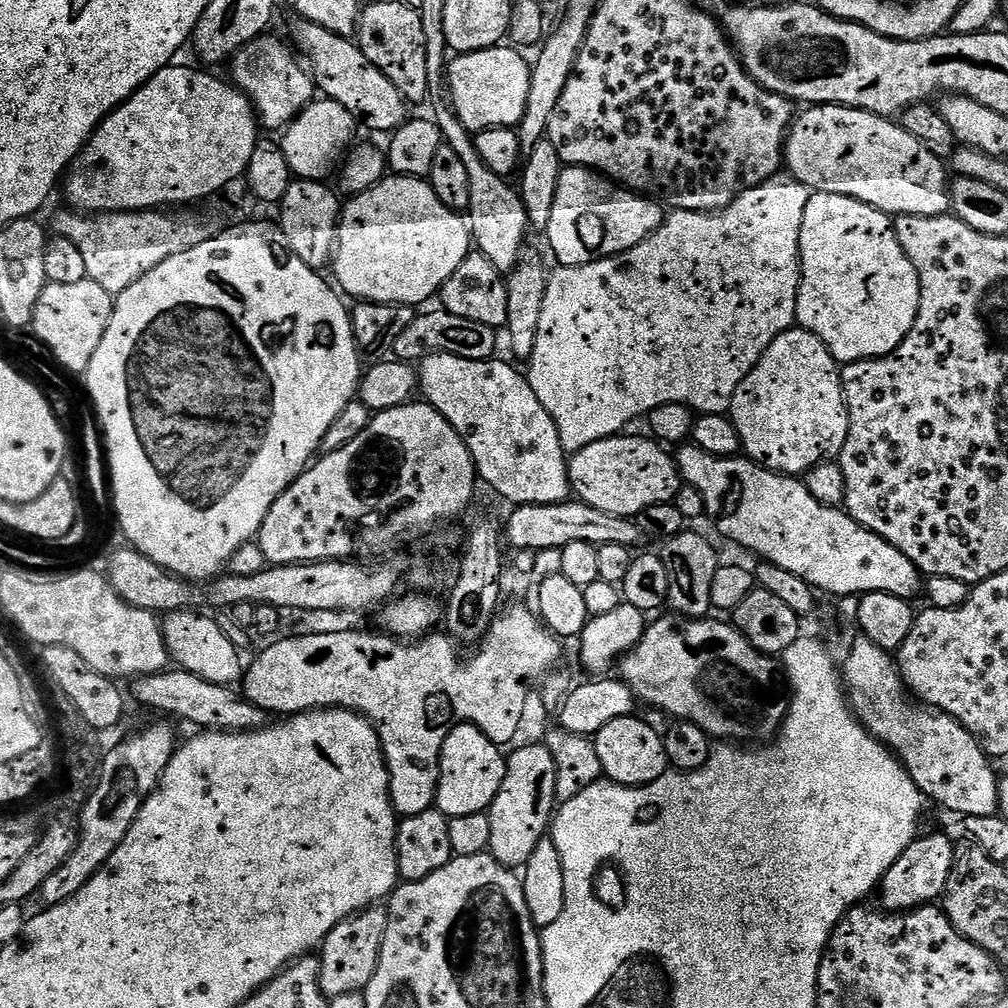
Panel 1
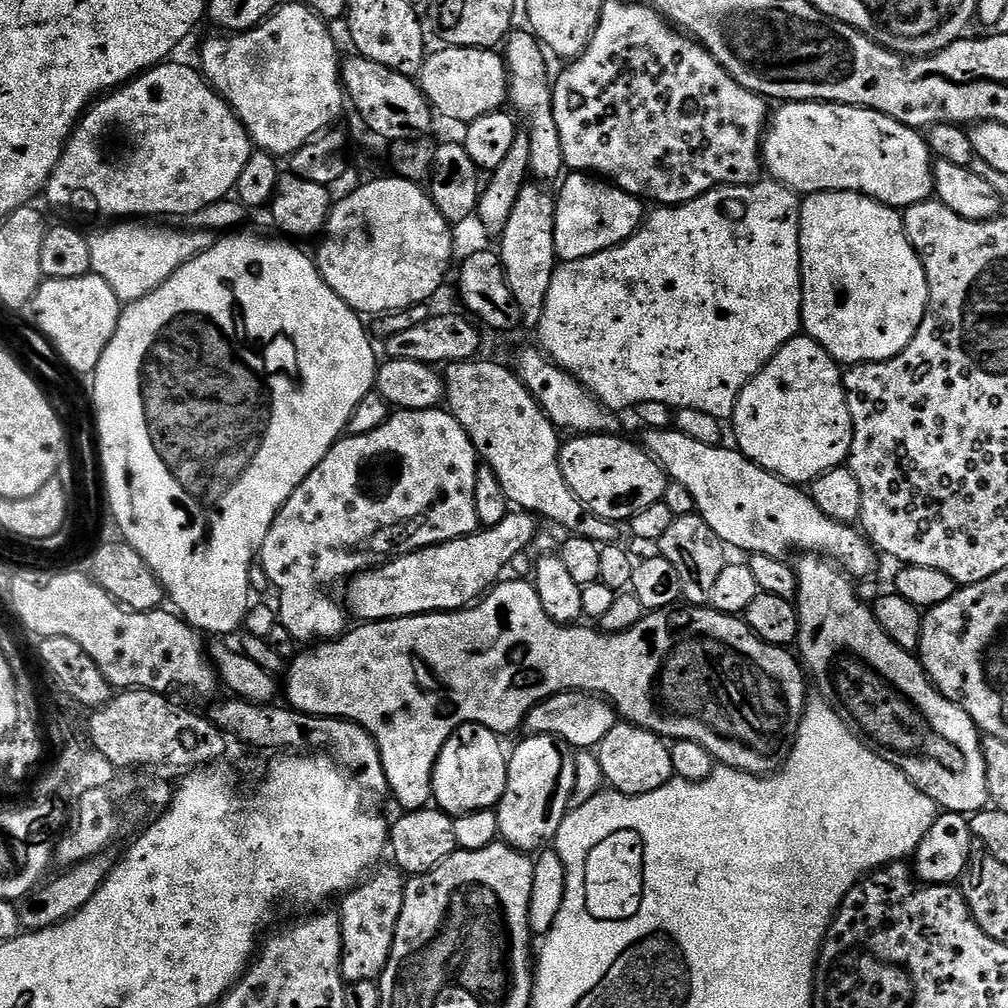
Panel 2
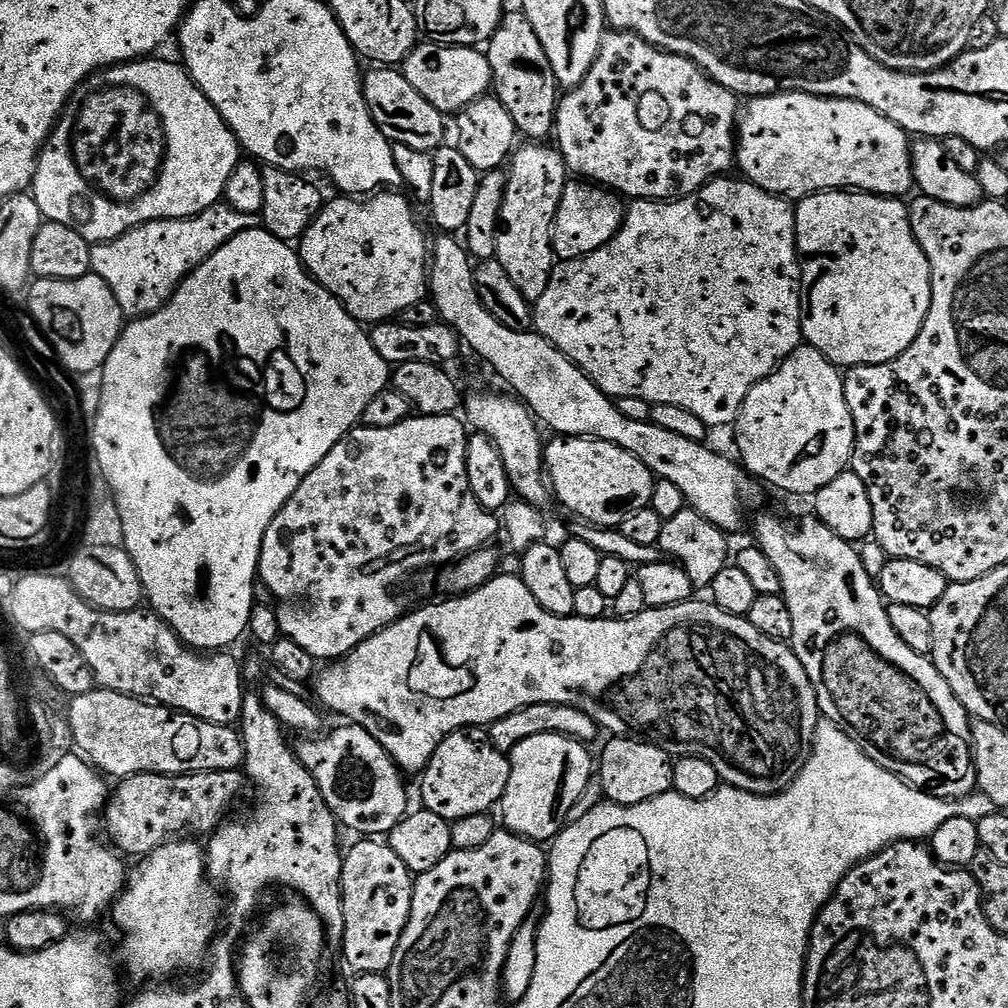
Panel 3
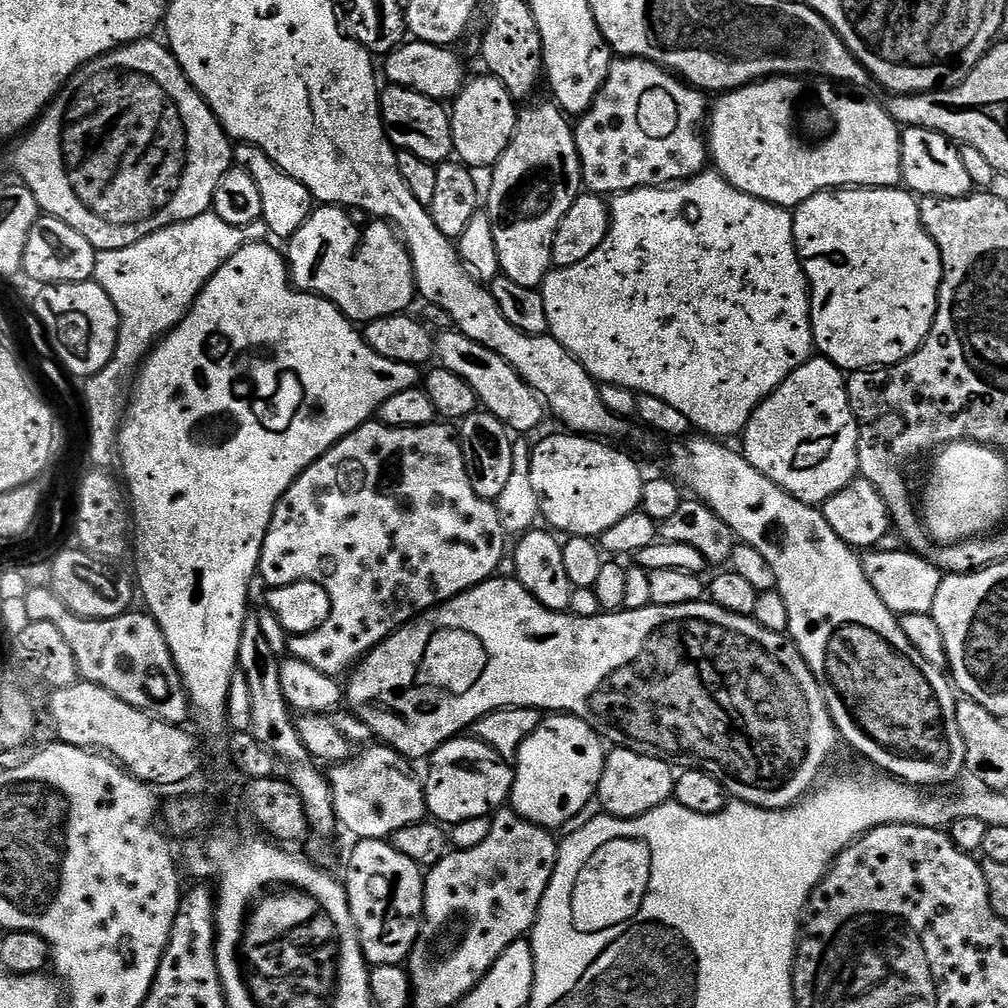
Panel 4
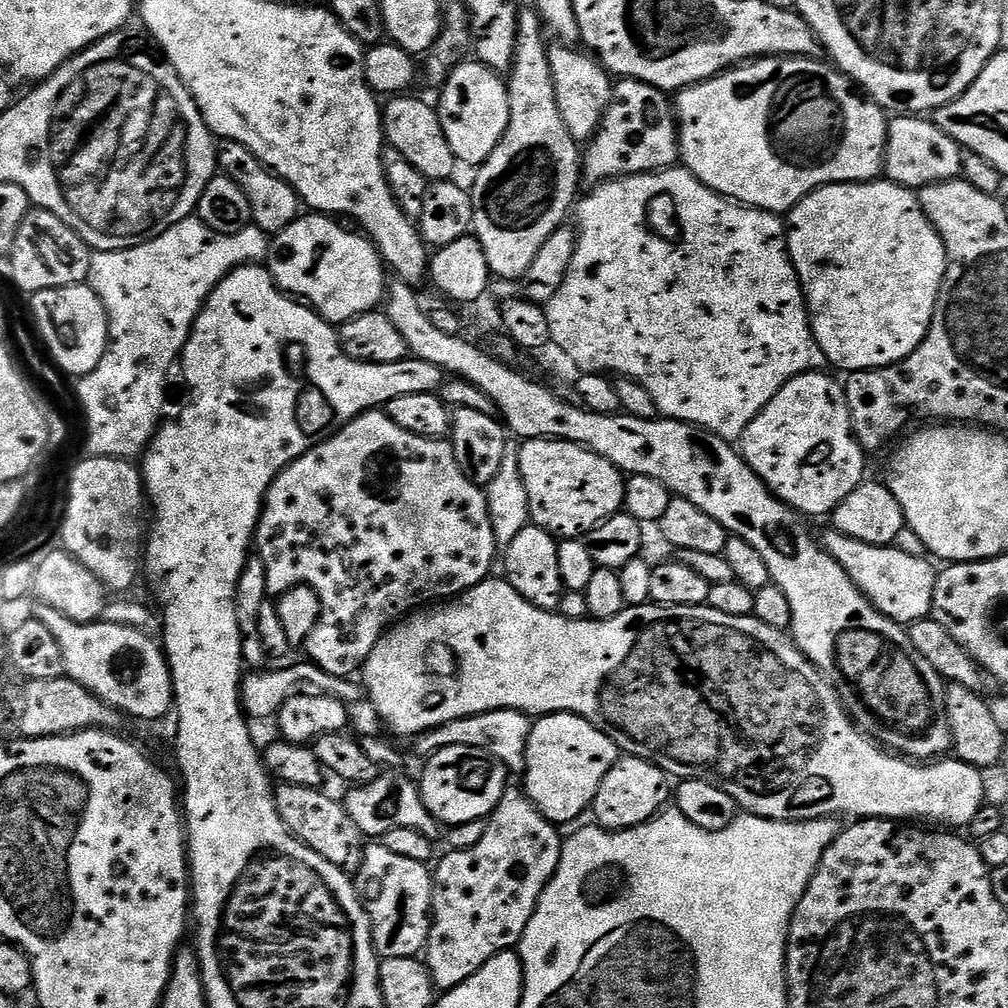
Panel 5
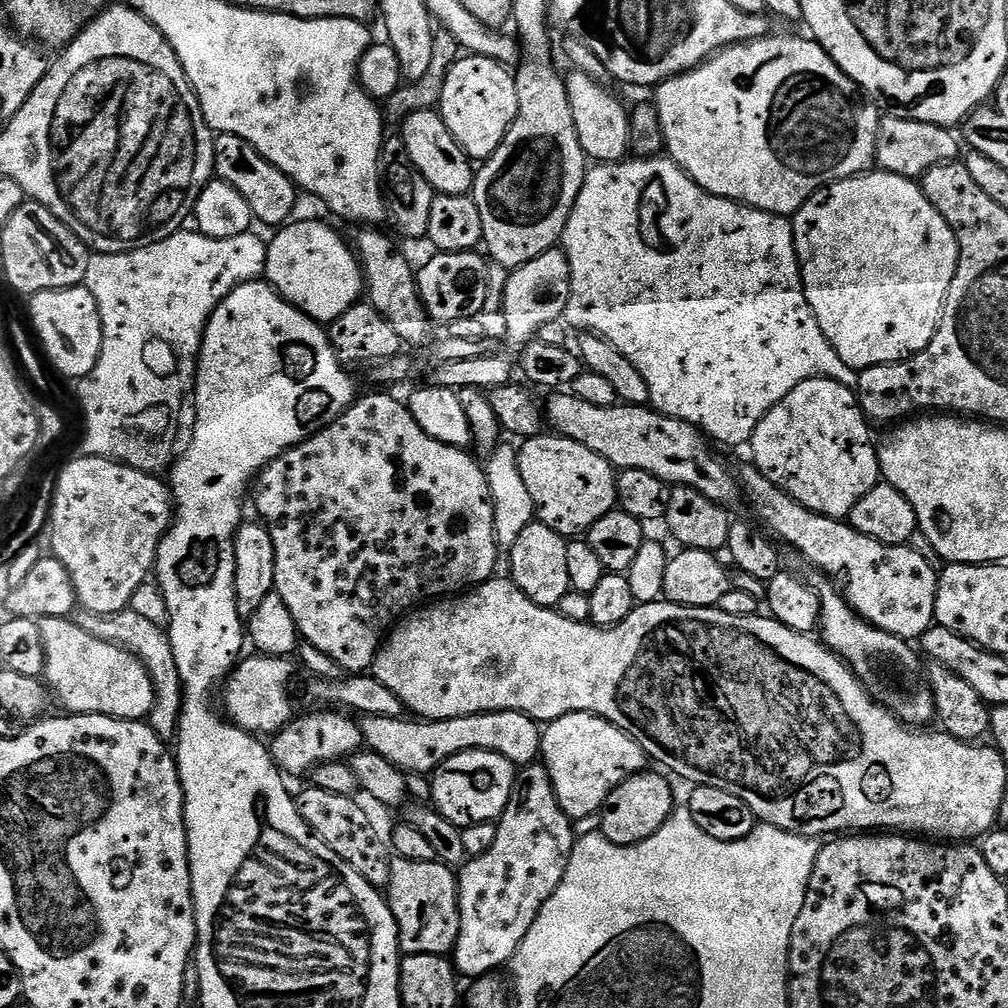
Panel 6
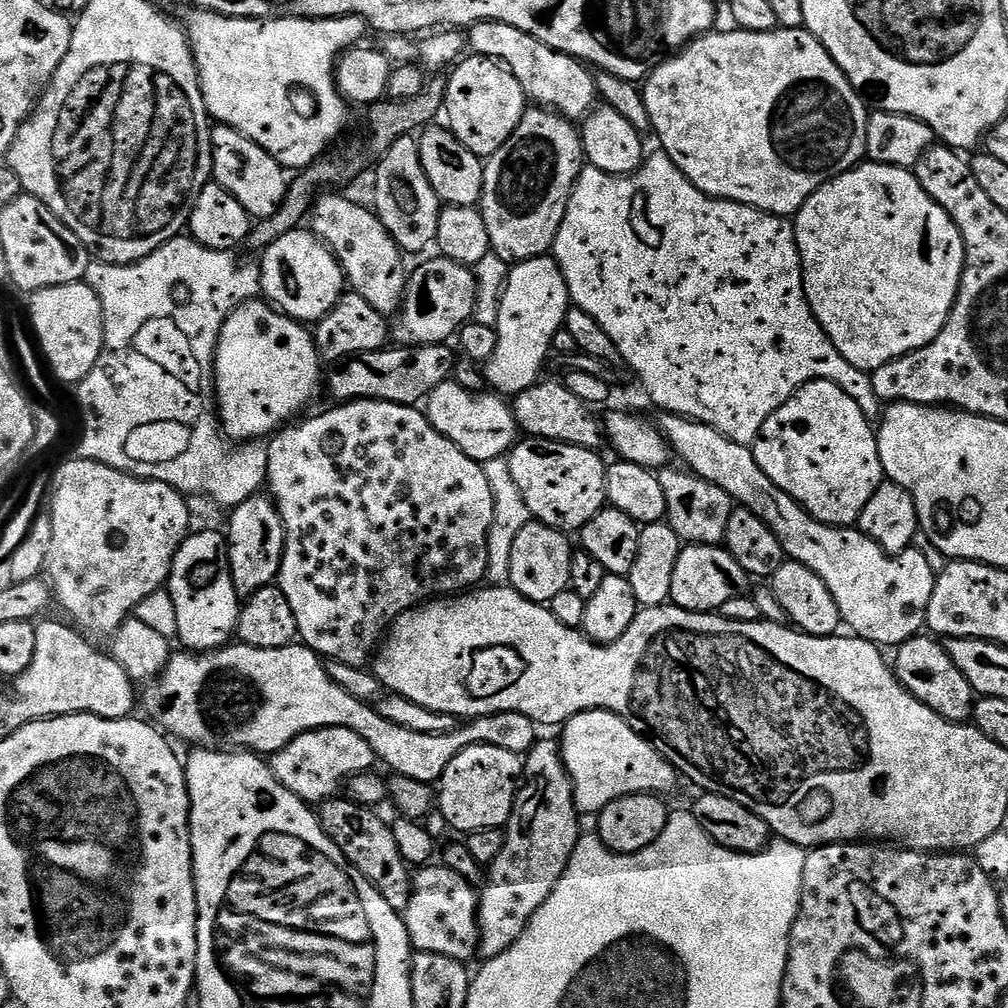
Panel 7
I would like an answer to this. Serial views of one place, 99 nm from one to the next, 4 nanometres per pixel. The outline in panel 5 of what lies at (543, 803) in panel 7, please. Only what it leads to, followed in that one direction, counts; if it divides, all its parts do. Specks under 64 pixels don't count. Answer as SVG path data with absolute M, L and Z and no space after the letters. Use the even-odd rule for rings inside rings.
M523 787L507 788L502 794L502 802L498 802L487 821L488 829L478 846L449 851L449 856L434 868L434 921L426 949L426 963L432 980L440 990L457 988L466 982L466 978L478 974L478 970L482 970L490 958L519 945L538 906L540 895L560 865L560 855L564 849L560 829L541 814Z

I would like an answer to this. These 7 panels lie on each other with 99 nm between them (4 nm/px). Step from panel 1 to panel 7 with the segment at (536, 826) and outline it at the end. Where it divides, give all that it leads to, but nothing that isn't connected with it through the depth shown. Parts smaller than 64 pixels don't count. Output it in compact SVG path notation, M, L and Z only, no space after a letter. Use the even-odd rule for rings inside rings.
M580 712L566 721L562 731L560 753L572 779L577 813L599 813L610 806L610 802L639 792L665 794L678 781L678 773L671 762L662 758L650 741L641 738L625 720L612 712Z

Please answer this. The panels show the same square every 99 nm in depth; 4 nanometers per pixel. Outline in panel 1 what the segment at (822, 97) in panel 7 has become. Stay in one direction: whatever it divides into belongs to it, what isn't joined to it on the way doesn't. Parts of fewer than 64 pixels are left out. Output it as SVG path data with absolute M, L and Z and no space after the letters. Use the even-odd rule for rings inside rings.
M822 104L809 107L801 116L799 113L789 131L788 139L784 141L784 164L791 176L805 184L813 193L825 192L826 194L849 196L858 202L877 208L879 212L887 212L893 218L898 216L943 216L952 207L950 176L946 171L945 161L938 159L930 150L926 150L926 146L922 146L922 142L918 142L918 138L914 138L914 134L907 132L899 123L882 116L875 116L873 112L864 112L860 108L843 108L841 104Z

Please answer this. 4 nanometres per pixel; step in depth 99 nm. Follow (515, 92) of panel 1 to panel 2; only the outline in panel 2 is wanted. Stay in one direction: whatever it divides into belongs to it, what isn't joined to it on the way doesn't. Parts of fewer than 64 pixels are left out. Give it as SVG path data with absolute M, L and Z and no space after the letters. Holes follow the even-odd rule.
M441 47L441 52L429 51L420 67L418 83L420 91L428 97L428 103L437 113L448 120L457 120L460 126L467 126L472 121L491 112L501 111L508 104L508 69L504 67L504 57L499 51L486 48Z

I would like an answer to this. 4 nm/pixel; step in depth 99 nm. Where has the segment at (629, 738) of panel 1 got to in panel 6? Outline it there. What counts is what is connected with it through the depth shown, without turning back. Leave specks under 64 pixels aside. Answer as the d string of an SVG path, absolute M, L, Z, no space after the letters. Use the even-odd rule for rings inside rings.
M651 770L637 772L635 776L626 778L626 782L619 784L608 795L599 811L601 816L599 833L601 836L615 844L630 846L650 838L650 834L654 834L668 821L668 817L674 811L671 784L673 781L667 775L661 774L659 771L656 772L651 772Z

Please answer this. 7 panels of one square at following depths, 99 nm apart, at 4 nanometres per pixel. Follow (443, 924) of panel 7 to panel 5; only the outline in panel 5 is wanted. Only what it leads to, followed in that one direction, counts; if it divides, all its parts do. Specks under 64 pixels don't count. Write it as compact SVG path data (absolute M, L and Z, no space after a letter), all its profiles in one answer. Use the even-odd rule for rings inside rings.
M372 842L364 849L364 865L354 883L372 923L376 950L384 960L419 957L428 947L432 934L434 876L428 864L394 854L383 842Z

